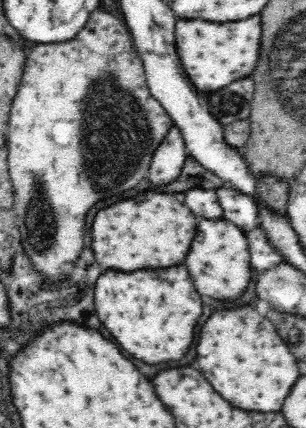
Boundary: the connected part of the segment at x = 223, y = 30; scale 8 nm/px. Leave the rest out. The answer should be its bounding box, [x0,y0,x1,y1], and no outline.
[175,16,261,91]

